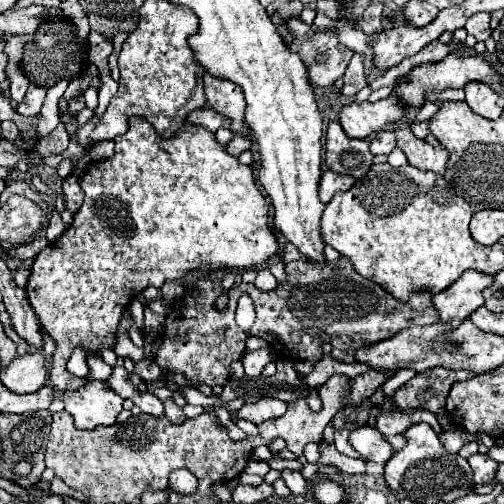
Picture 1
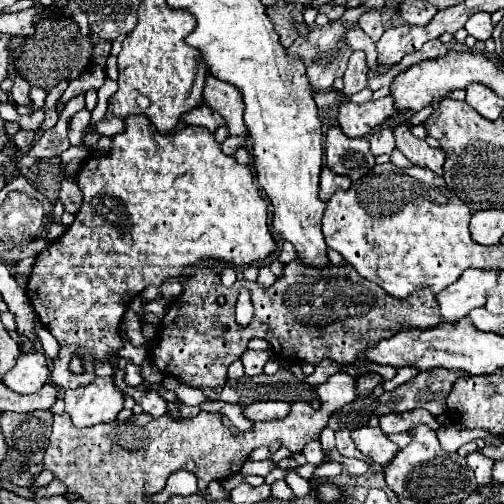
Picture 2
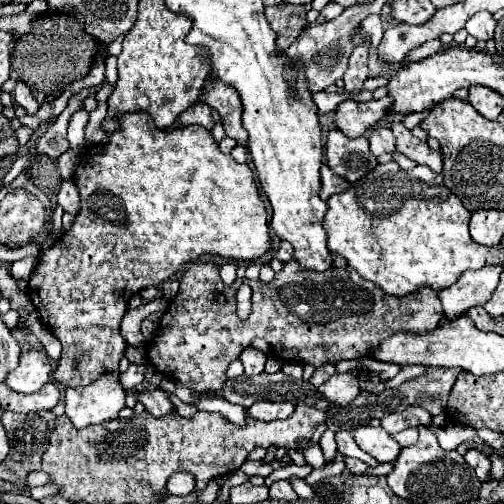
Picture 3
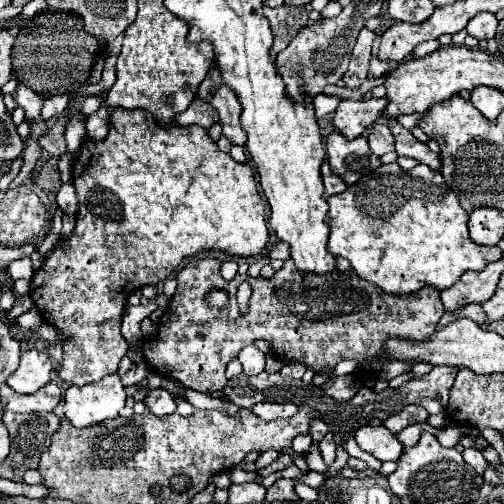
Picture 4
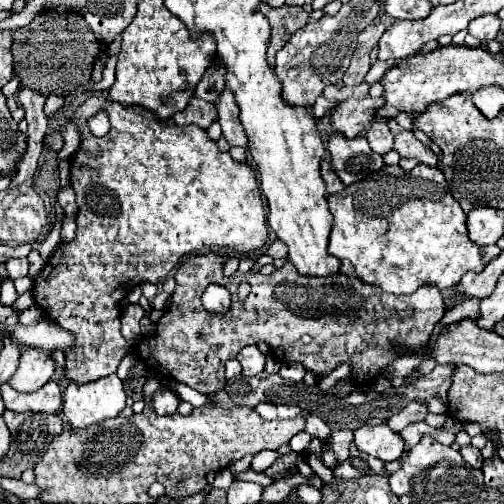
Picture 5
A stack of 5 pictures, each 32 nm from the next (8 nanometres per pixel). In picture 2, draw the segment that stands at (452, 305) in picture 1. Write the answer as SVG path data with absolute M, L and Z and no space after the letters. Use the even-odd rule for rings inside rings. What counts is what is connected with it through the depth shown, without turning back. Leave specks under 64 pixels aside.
M466 270L452 286L444 288L436 294L436 302L440 306L440 314L444 322L456 324L470 310L486 304L486 292L496 286L498 272L480 272Z

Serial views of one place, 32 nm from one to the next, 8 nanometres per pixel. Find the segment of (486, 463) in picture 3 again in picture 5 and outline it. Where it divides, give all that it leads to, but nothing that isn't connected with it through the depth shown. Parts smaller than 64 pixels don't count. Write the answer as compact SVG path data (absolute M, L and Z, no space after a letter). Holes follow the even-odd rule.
M464 446L464 448L460 450L460 454L462 454L462 458L464 458L472 468L482 468L484 458L482 458L482 454L480 454L480 450L478 450L476 446Z

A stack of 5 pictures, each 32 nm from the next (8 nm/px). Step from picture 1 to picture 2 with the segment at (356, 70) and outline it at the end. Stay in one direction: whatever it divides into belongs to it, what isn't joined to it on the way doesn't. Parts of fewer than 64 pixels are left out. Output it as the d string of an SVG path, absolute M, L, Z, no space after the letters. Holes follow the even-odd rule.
M354 52L350 62L348 62L348 68L344 72L344 88L342 92L344 94L356 94L360 92L362 88L366 88L366 54L364 52Z

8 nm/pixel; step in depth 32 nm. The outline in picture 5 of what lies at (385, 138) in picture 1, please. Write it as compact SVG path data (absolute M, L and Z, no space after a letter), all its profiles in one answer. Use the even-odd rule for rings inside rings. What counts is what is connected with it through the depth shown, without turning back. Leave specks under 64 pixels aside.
M376 120L368 132L366 132L366 138L370 142L370 148L376 152L376 154L386 154L392 150L394 146L394 136L390 132L390 128L386 126L384 120Z

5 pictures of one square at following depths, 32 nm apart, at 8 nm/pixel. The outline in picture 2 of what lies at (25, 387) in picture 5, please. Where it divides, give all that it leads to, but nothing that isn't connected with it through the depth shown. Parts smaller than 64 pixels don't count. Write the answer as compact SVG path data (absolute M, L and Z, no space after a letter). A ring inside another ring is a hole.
M26 352L20 354L14 368L8 370L2 378L2 382L18 394L32 394L40 390L50 376L48 360L42 352Z

